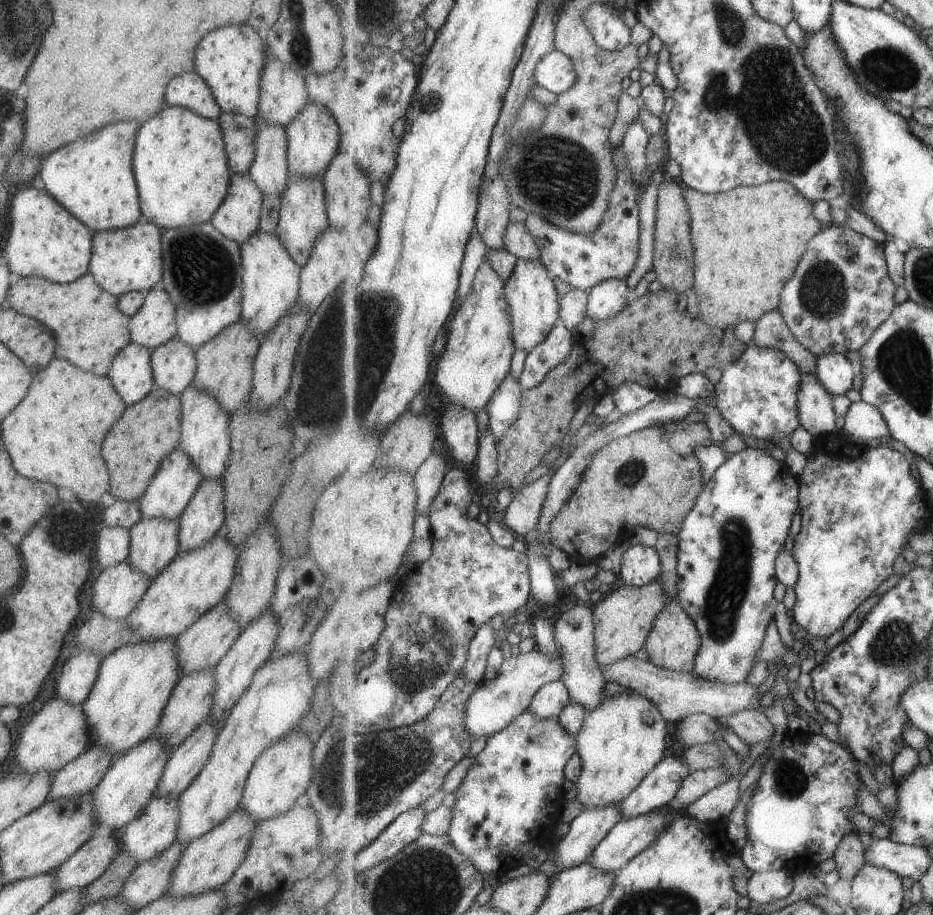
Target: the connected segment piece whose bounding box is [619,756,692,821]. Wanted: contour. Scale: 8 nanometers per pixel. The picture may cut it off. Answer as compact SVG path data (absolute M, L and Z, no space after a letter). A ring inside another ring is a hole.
M669 756L645 776L639 787L619 803L622 821L663 809L672 803L692 770L681 756Z

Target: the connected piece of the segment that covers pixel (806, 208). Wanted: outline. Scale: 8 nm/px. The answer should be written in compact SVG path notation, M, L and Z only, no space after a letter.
M777 180L761 184L761 186L755 186L755 188L739 186L733 192L725 192L725 194L705 194L699 192L699 190L684 186L683 194L685 194L687 206L691 208L691 214L693 214L693 220L691 220L691 230L693 230L691 236L692 242L695 244L695 285L693 289L697 292L697 296L699 296L702 320L709 324L709 326L718 329L733 329L737 324L745 322L745 320L757 321L761 316L765 315L765 312L778 309L780 307L781 292L785 284L793 278L795 268L797 268L801 256L804 256L805 252L807 252L809 242L825 227L813 214L815 204L812 200L803 196L793 184L786 181L777 182Z

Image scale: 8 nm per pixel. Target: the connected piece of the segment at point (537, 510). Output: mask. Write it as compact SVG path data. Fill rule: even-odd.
M550 469L532 484L522 488L505 510L503 525L522 537L534 532L537 522L541 518L543 502L549 492L549 482L554 475L555 472Z

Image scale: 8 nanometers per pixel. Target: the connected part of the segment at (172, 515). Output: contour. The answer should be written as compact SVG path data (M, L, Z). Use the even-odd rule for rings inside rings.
M177 447L171 454L167 454L159 464L155 476L149 482L139 501L139 512L142 518L163 518L163 520L178 520L181 512L193 497L197 486L201 483L201 474L193 466L193 462L185 456L185 452Z

